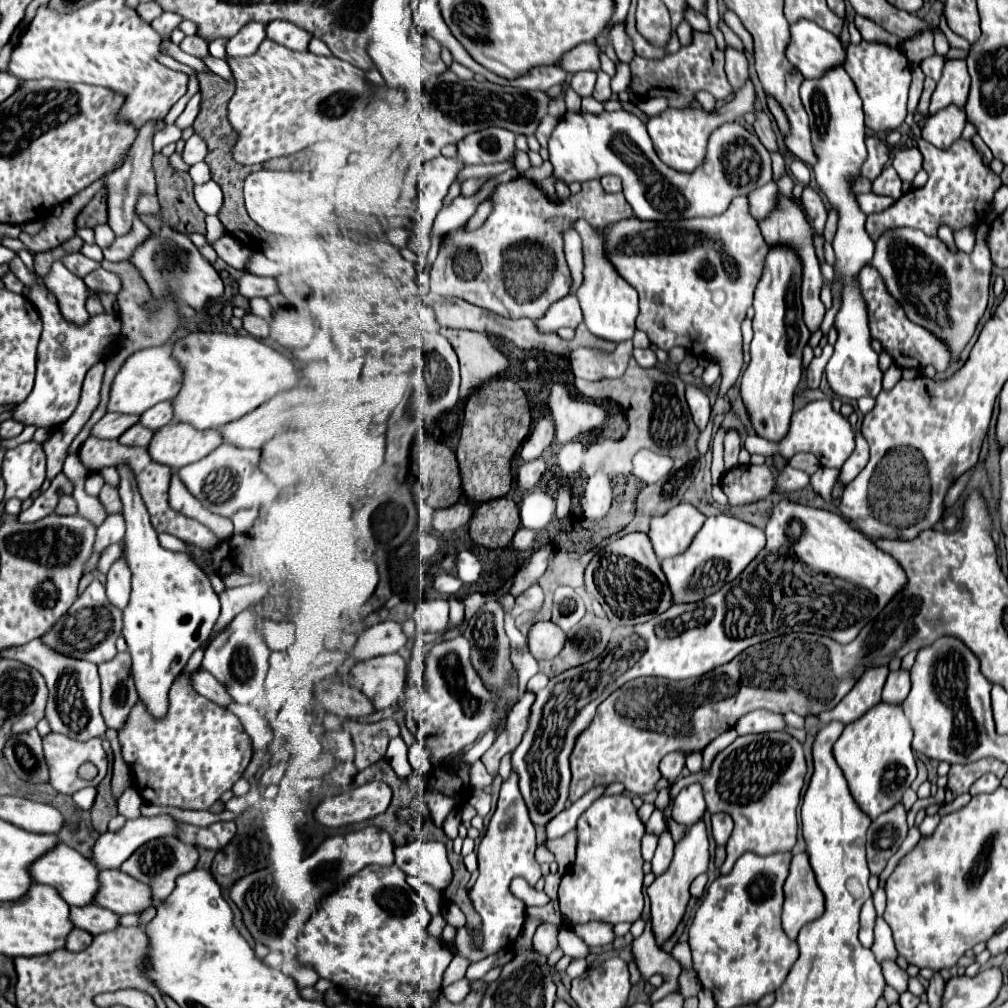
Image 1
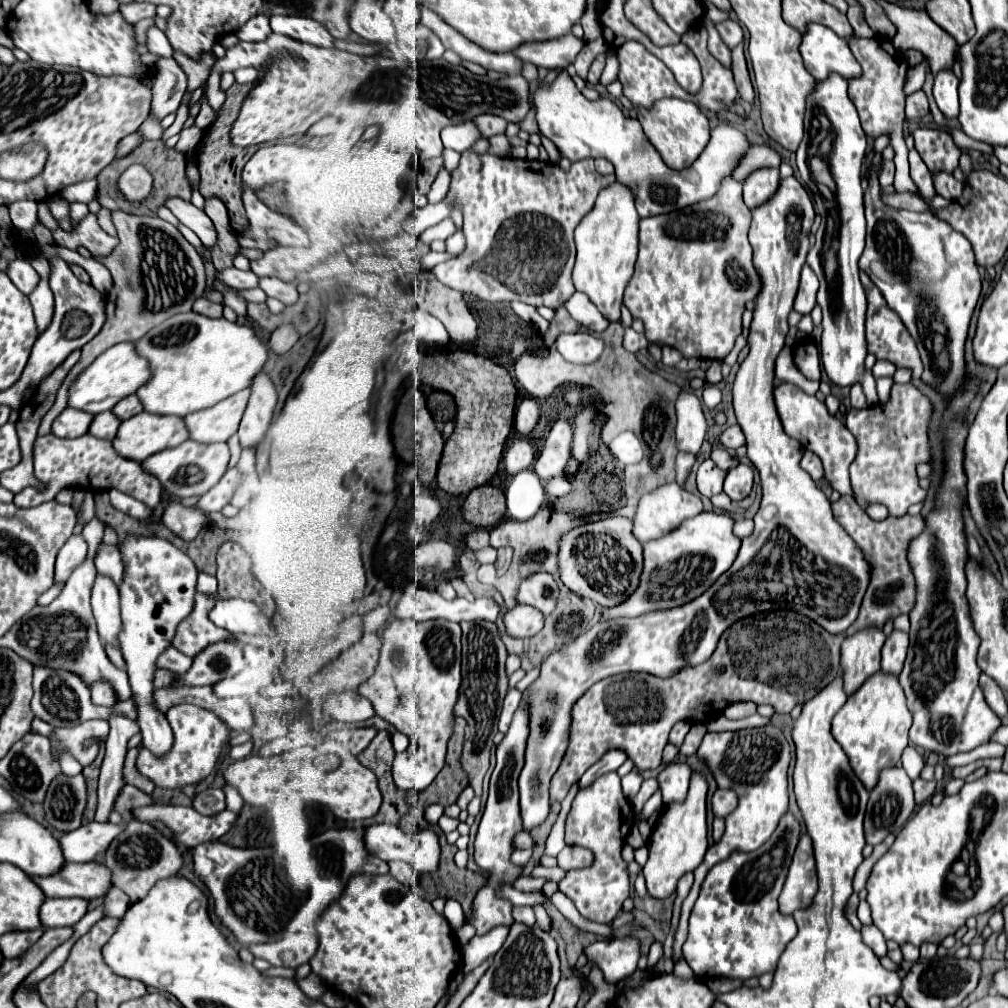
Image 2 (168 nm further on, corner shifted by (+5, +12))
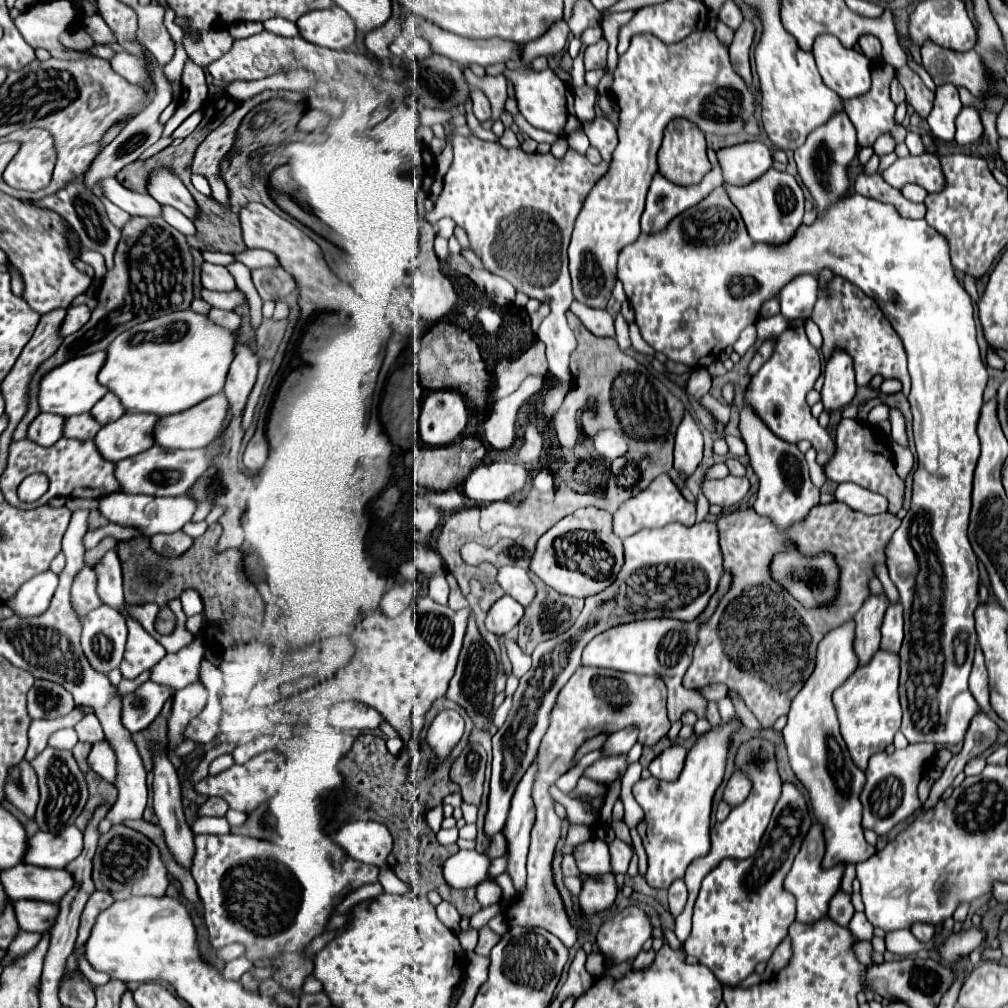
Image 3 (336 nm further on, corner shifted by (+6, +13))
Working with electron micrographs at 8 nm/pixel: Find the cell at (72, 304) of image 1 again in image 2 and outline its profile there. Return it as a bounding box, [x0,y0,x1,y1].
[7,260,39,294]

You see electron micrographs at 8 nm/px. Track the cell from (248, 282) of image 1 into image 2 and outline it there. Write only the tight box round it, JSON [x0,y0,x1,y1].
[217,268,259,290]

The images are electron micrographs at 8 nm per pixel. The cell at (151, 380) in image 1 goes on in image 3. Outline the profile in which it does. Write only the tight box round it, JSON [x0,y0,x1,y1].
[38,351,108,417]

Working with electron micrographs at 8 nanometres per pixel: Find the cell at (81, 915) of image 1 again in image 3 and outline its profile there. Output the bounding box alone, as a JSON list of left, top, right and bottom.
[12,901,58,933]

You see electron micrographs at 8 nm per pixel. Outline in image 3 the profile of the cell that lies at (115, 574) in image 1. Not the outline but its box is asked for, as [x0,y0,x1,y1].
[80,605,126,673]

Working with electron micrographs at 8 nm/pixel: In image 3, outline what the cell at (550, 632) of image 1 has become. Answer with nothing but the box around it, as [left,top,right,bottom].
[484,597,524,637]

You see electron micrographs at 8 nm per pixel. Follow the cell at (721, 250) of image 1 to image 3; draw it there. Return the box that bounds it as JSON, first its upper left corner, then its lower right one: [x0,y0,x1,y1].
[618,187,988,745]

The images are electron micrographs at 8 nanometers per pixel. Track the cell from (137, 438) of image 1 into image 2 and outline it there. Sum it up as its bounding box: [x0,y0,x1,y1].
[89,412,121,440]

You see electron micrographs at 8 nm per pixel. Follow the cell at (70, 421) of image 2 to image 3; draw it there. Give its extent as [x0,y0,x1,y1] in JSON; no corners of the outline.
[28,413,64,447]

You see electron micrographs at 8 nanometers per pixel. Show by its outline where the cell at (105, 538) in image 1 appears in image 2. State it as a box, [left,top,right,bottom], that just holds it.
[55,534,87,582]

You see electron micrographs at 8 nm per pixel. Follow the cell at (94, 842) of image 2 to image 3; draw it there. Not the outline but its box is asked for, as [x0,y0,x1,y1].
[22,825,82,869]

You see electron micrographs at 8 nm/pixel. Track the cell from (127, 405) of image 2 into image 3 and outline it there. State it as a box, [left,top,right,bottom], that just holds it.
[90,393,126,425]

